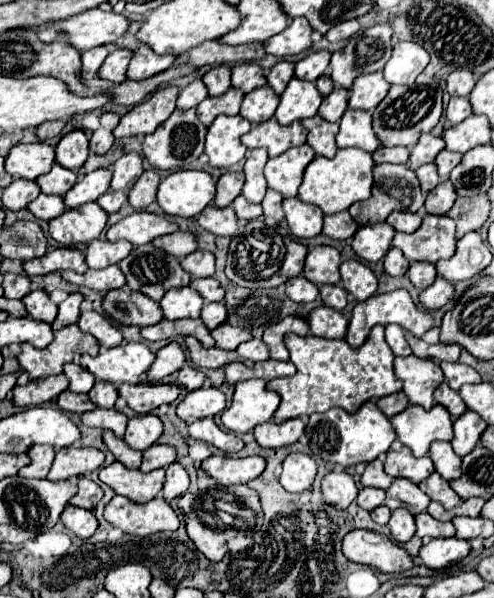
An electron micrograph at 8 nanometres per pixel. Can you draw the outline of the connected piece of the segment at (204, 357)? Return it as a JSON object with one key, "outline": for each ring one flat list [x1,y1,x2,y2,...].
{"outline":[[186,336,186,346,190,350,190,358,198,368,224,368,230,362,242,362,246,366,254,366,254,362,238,356,236,352,228,352,222,348,204,348,194,336]]}

